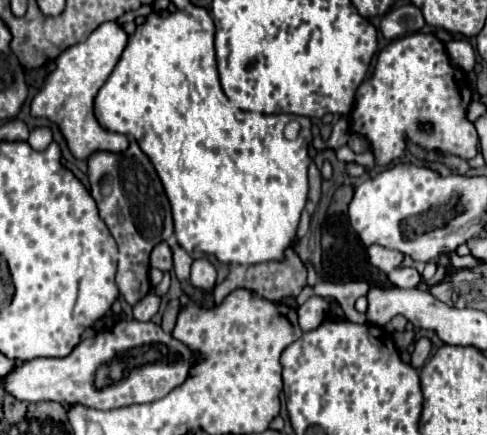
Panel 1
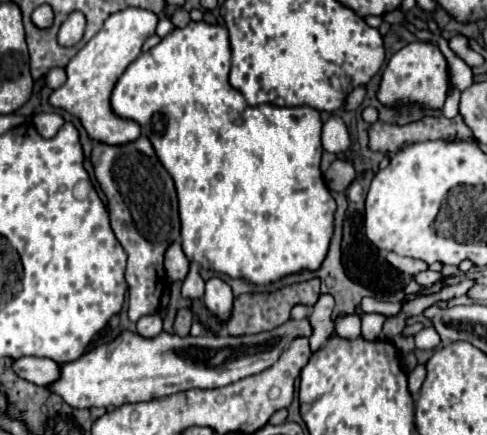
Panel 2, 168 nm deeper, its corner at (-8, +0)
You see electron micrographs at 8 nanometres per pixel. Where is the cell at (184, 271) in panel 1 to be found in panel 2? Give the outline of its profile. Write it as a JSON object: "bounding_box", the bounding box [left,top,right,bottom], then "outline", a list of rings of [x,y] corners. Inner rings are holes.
{"bounding_box":[182,261,204,299],"outline":[[[190,261],[190,271],[182,283],[182,295],[190,299],[202,299],[204,295],[204,279],[198,273],[198,265]]]}

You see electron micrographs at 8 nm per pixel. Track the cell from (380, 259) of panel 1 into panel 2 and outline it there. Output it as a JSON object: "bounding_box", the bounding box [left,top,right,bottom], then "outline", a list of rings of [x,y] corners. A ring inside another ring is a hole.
{"bounding_box":[386,253,428,275],"outline":[[[388,253],[386,259],[388,259],[388,263],[390,263],[392,267],[396,267],[398,271],[408,273],[408,275],[414,275],[414,273],[418,273],[418,271],[424,271],[424,269],[428,267],[424,261],[416,261],[416,259],[412,259],[412,257],[400,257],[400,255],[396,255],[396,253]]]}

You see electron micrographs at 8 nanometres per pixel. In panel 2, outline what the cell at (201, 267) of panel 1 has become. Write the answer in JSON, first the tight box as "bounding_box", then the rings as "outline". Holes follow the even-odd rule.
{"bounding_box":[204,277,232,321],"outline":[[[212,277],[206,281],[206,291],[204,291],[204,303],[206,307],[220,317],[222,321],[228,319],[230,309],[232,309],[232,289],[226,281],[222,281],[220,277]]]}

